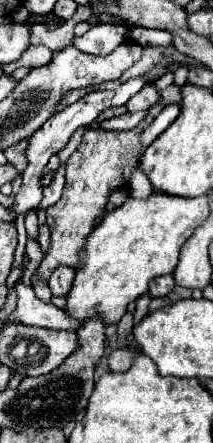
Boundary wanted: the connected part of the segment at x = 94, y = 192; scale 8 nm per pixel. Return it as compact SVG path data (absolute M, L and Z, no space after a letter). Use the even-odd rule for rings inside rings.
M171 84L165 90L159 90L159 96L161 96L161 102L157 102L155 106L151 106L147 110L147 116L137 124L135 130L105 132L102 129L94 130L86 127L79 148L69 156L67 166L65 166L65 178L67 178L65 192L63 192L63 196L57 204L47 208L47 226L49 226L49 232L51 232L51 246L45 252L43 262L35 270L33 278L47 282L49 276L55 272L55 268L61 266L61 264L71 266L75 270L79 268L81 252L87 244L87 238L91 236L91 232L95 228L93 226L95 220L105 212L111 190L125 188L129 184L131 170L141 158L139 134L147 128L149 120L153 120L153 116L157 116L157 112L161 108L165 108L167 104L179 104L181 102L181 92L179 92L177 84Z

